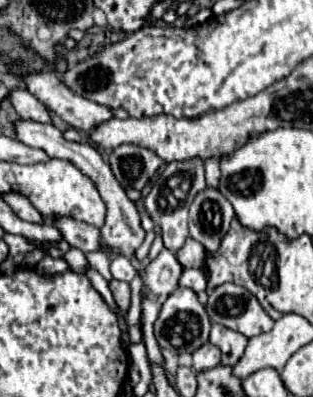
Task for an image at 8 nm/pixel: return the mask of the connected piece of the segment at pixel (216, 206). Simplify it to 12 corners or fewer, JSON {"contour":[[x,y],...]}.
{"contour":[[207,187],[189,207],[189,237],[215,253],[235,217]]}

